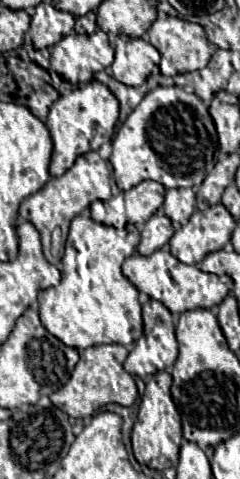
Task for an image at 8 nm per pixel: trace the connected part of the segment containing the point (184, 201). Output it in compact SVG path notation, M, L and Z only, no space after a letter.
M189 188L167 190L163 210L175 226L183 226L195 210L195 192Z

